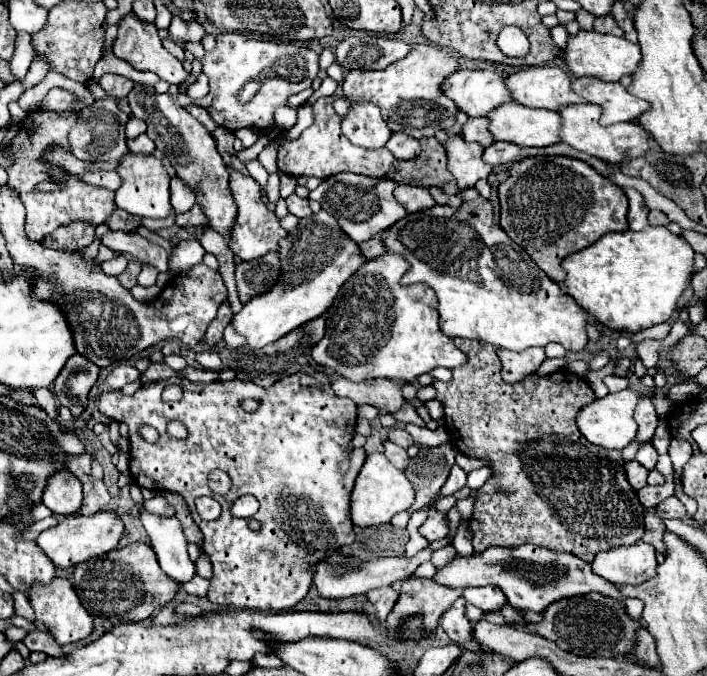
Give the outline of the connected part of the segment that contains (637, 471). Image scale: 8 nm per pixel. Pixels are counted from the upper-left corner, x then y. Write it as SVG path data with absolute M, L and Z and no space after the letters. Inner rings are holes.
M629 461L625 463L625 471L627 471L627 479L635 489L641 489L647 485L647 475L649 471L639 463L639 461Z

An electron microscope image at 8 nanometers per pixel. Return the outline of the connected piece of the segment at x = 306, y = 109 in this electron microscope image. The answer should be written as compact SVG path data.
M304 104L298 107L297 116L296 124L284 135L283 142L297 139L314 122L312 106L310 104Z

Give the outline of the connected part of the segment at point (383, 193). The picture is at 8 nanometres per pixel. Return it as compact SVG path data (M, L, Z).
M343 171L339 175L327 177L317 189L313 189L309 193L309 199L317 201L327 213L331 213L339 221L339 227L355 243L361 243L361 241L371 239L375 233L385 231L395 221L399 221L401 217L407 215L403 205L393 195L393 191L397 187L399 187L399 183L393 181L393 179L367 177L367 175L357 175L357 173Z

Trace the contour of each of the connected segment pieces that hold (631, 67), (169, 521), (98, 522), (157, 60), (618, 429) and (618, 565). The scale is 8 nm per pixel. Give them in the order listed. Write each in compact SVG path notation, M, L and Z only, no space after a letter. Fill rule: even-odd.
M579 31L579 35L569 35L567 49L565 49L567 67L583 77L601 77L605 81L621 81L623 75L633 75L641 65L641 47L637 43L629 43L625 37L615 35L603 35L597 31Z
M141 507L141 523L151 537L151 547L159 559L161 569L181 585L191 581L197 575L197 567L189 559L187 539L181 531L179 519L151 515Z
M103 511L103 513L95 513L91 517L83 517L83 515L65 517L57 527L43 531L35 539L35 543L45 551L45 555L57 567L73 567L95 555L103 555L103 553L115 549L121 535L123 535L123 523L119 521L119 517L111 511Z
M127 13L121 21L119 21L119 31L117 31L117 39L113 43L113 53L127 61L133 69L139 69L139 71L153 71L157 73L161 79L169 81L171 85L179 85L181 81L185 81L189 77L189 73L183 69L183 63L173 57L161 43L159 39L159 33L157 33L157 27L153 23L145 23L141 21L139 17L135 19L133 13Z
M625 389L619 393L609 393L603 399L595 399L593 403L585 405L577 415L579 431L585 435L585 439L593 445L601 445L607 449L623 449L637 437L637 423L633 419L633 411L637 407L639 393L633 389Z
M643 541L603 551L591 563L597 575L615 585L641 585L655 575L655 567L655 549Z

